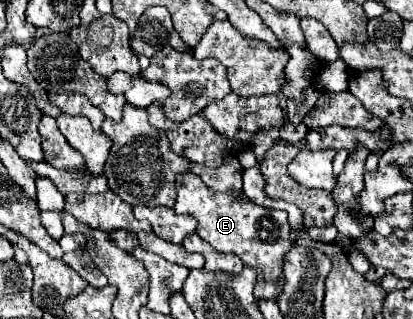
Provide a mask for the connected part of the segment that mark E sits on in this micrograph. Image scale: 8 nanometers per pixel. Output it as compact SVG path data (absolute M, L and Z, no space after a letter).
M191 171L177 177L177 201L173 207L177 213L185 213L197 219L197 235L209 241L221 253L237 255L245 267L253 267L257 273L255 299L277 299L283 291L283 255L293 247L289 239L289 221L285 211L267 209L247 199L243 191L213 193L199 175Z

